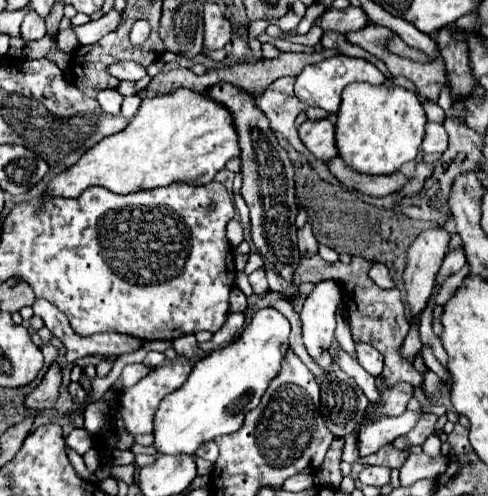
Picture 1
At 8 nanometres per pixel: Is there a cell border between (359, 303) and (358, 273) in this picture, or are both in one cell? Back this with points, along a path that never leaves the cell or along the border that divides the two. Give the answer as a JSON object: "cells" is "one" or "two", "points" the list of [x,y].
{"cells":"one","points":[[358,288]]}

